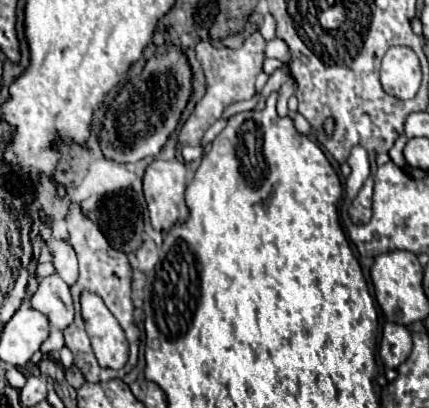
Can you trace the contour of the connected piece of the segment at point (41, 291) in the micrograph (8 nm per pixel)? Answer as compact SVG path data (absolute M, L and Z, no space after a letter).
M56 273L38 283L38 289L30 297L30 305L44 313L54 329L66 329L74 319L70 289Z

